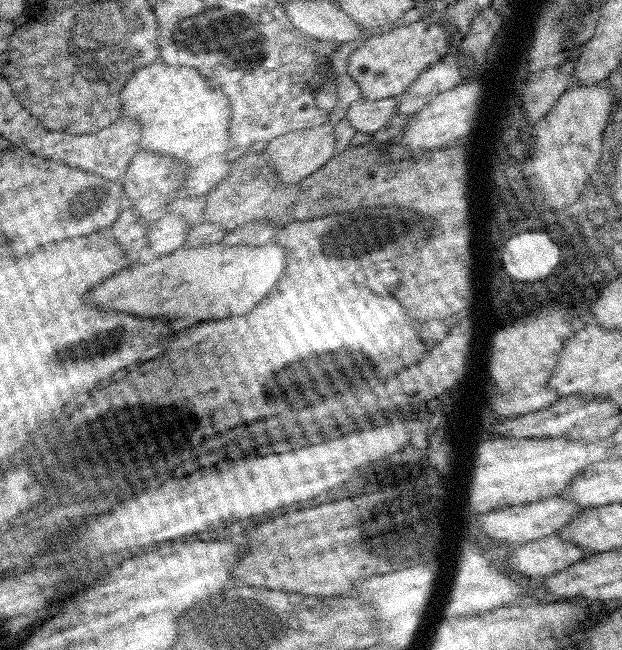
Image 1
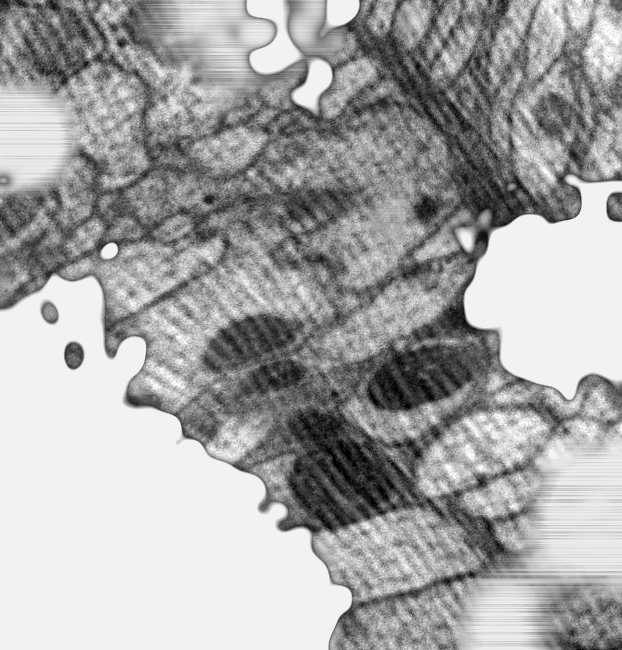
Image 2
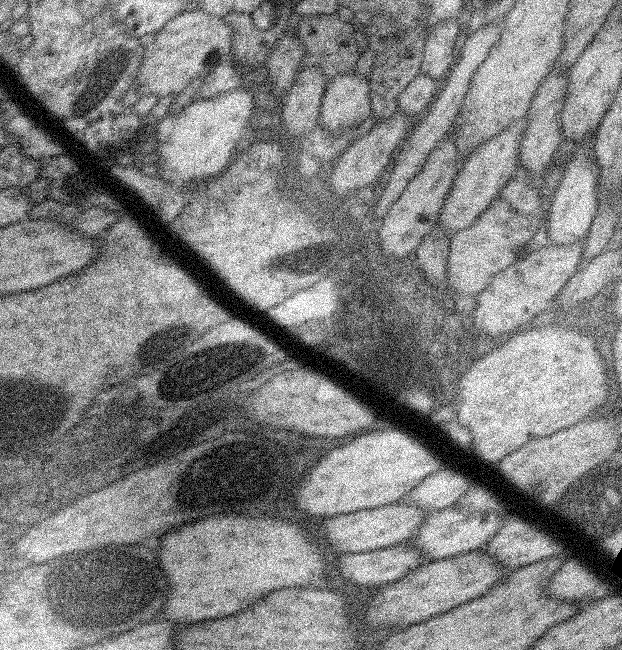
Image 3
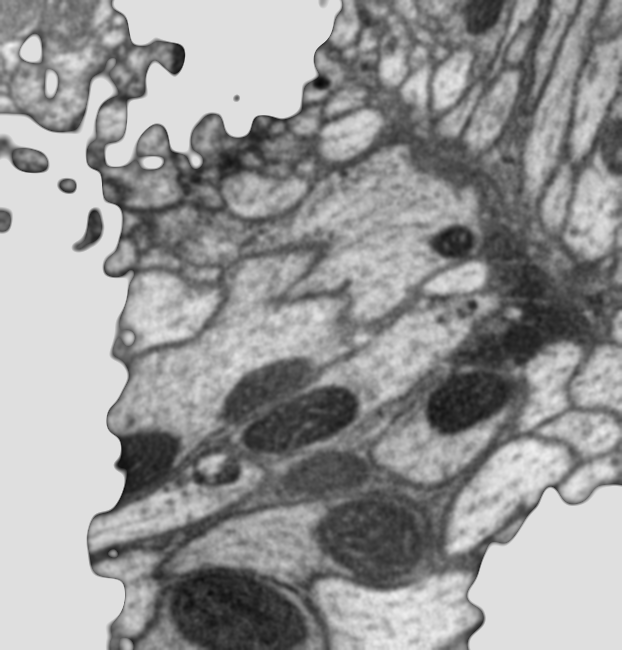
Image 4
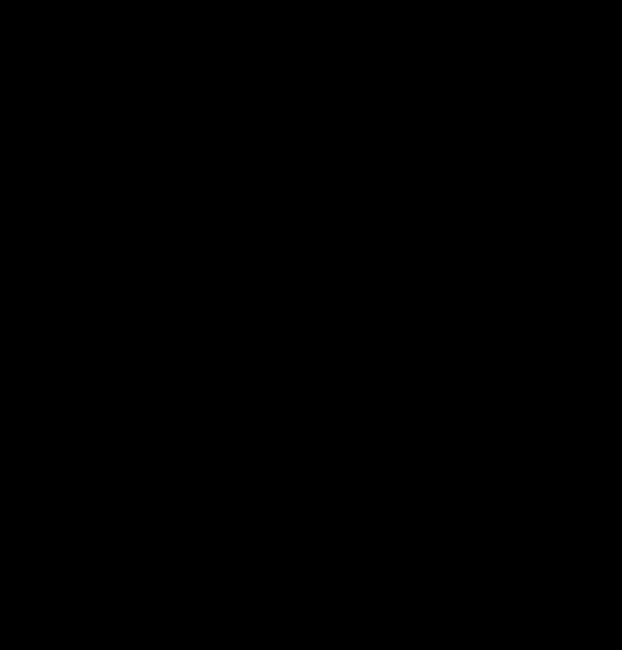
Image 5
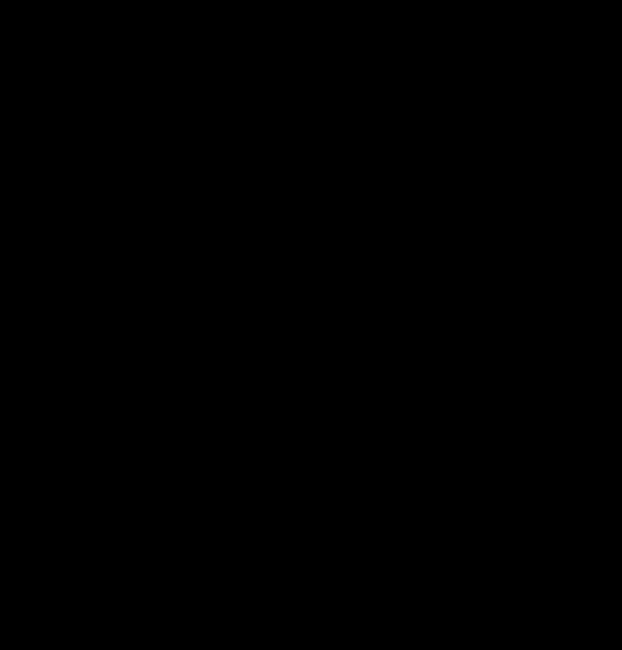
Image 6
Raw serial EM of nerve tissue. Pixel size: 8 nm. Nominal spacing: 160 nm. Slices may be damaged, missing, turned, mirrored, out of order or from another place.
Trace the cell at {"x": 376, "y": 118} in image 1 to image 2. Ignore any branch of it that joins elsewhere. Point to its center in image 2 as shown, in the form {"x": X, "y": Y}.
{"x": 280, "y": 92}

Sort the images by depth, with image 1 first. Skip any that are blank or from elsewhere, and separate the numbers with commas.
1, 2, 4, 3

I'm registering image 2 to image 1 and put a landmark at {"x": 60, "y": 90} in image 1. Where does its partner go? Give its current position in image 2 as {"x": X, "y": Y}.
{"x": 15, "y": 85}

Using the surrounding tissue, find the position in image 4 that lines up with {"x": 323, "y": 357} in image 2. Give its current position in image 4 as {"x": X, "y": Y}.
{"x": 367, "y": 383}

